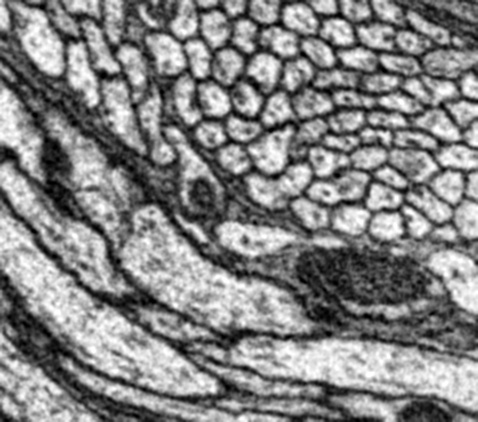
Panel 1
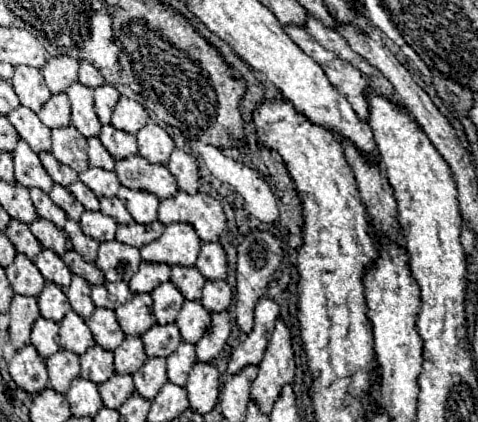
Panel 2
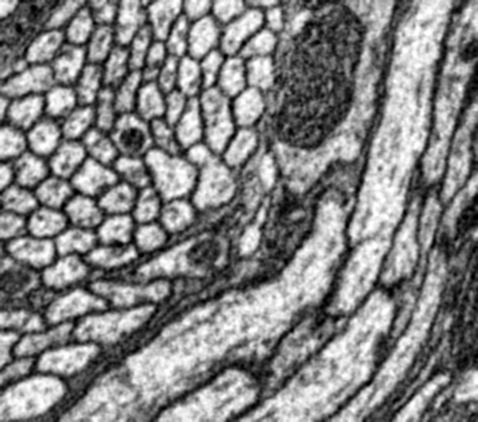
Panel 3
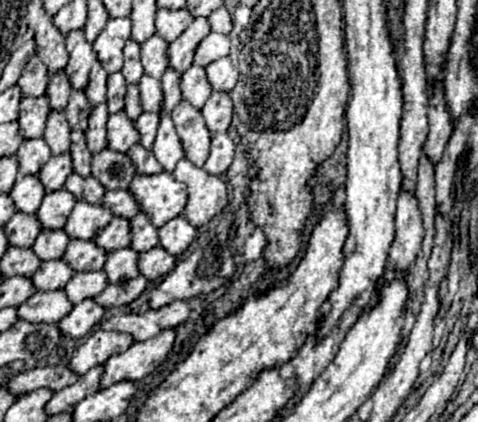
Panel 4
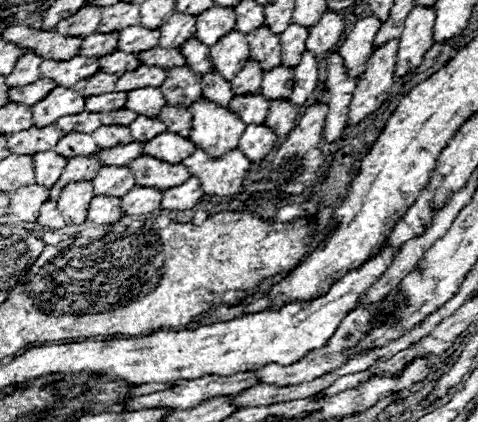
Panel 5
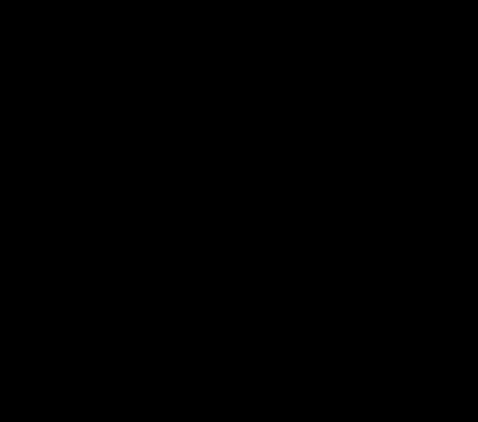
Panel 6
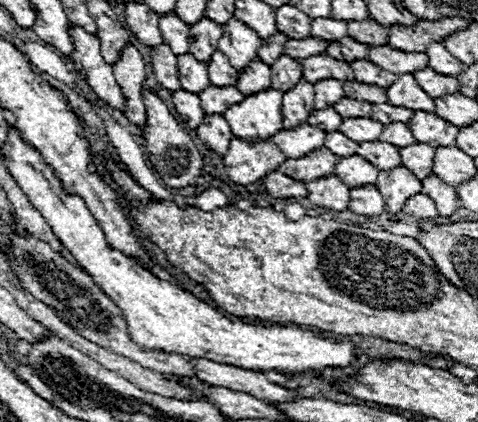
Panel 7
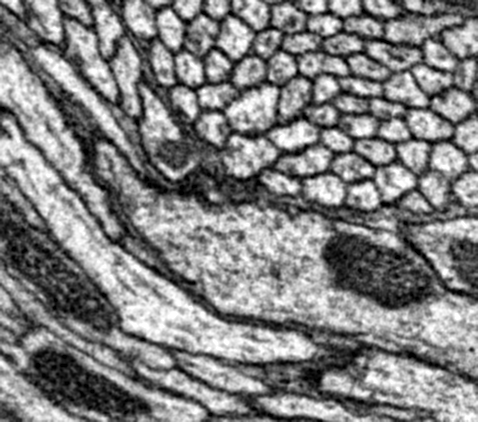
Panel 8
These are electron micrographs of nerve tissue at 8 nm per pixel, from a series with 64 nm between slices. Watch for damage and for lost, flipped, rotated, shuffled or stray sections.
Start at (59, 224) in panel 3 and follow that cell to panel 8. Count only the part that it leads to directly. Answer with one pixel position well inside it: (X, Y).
(188, 0)

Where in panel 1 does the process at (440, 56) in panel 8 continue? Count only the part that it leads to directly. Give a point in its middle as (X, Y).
(472, 88)

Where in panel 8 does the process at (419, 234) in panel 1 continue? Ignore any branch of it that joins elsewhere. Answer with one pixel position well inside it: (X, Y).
(393, 181)

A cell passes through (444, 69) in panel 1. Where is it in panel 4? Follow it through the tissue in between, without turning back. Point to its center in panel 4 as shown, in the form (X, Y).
(51, 46)

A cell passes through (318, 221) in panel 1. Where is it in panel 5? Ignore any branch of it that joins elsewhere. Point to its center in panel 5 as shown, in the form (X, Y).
(185, 196)

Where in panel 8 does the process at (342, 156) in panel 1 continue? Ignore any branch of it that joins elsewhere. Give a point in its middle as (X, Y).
(294, 137)

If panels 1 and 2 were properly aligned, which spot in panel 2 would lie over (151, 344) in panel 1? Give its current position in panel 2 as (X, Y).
(389, 157)

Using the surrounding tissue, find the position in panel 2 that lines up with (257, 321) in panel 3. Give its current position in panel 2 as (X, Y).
(343, 251)

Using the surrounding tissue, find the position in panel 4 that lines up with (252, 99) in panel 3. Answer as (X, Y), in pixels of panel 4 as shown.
(223, 99)

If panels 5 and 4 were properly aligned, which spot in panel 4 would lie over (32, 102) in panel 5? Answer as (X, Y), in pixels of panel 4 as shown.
(101, 23)

